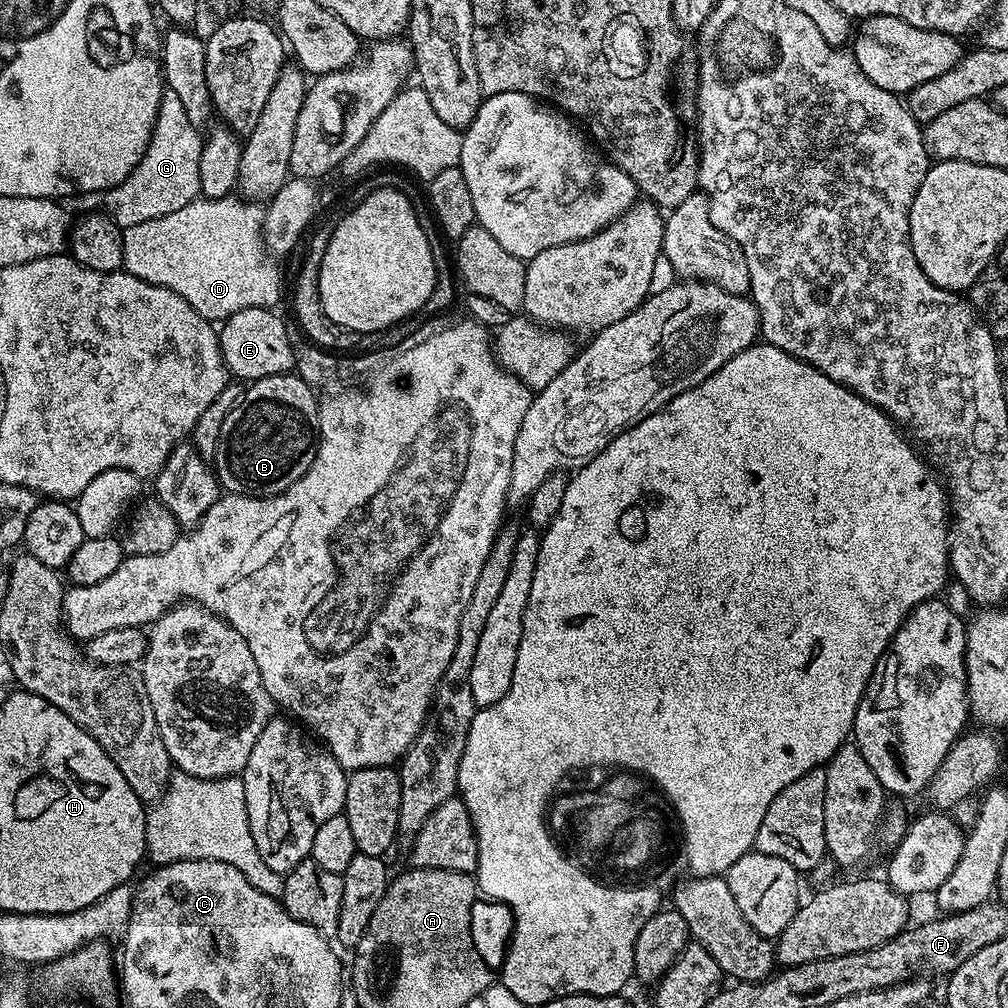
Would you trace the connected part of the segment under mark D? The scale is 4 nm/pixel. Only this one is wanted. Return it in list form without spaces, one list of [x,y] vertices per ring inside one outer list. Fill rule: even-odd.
[[[233,194],[205,200],[197,198],[180,210],[123,229],[123,271],[151,284],[174,290],[202,318],[223,322],[238,310],[275,309],[280,300],[280,268],[264,246],[264,208],[259,203]]]

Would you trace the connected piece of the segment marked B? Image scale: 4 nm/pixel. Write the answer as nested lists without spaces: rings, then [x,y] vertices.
[[[295,374],[253,380],[245,387],[244,395],[232,407],[230,414],[226,414],[226,422],[222,422],[222,434],[218,438],[218,446],[216,447],[216,455],[214,457],[216,479],[225,493],[238,496],[277,496],[286,491],[290,486],[294,486],[294,482],[298,482],[298,478],[302,478],[302,474],[306,474],[306,470],[310,470],[310,466],[316,457],[316,448],[320,445],[320,405],[318,396],[315,396],[312,392],[315,392],[313,385],[307,384],[301,376]]]

